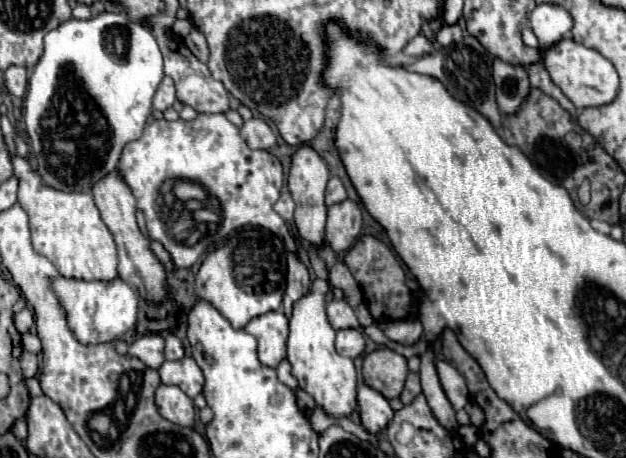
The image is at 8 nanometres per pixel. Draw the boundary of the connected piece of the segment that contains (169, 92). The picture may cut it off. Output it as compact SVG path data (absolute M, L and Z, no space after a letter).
M165 76L165 78L163 78L163 84L161 84L161 86L157 88L157 92L155 92L153 108L165 112L167 108L173 106L175 100L177 100L177 96L175 96L175 82L173 82L169 76Z

